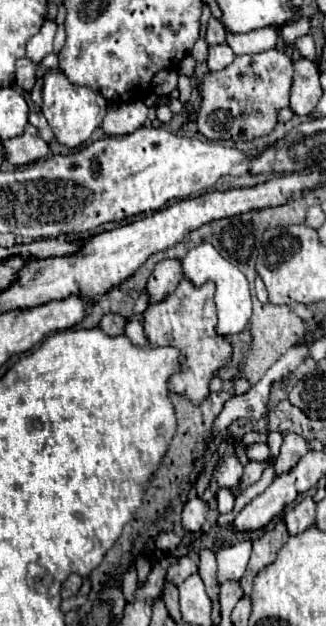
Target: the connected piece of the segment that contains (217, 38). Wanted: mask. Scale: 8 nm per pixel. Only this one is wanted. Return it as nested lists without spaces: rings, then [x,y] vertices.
[[[211,17],[211,21],[209,21],[207,33],[205,33],[205,41],[209,45],[221,45],[221,43],[225,43],[225,29],[223,29],[223,25],[215,17]]]

